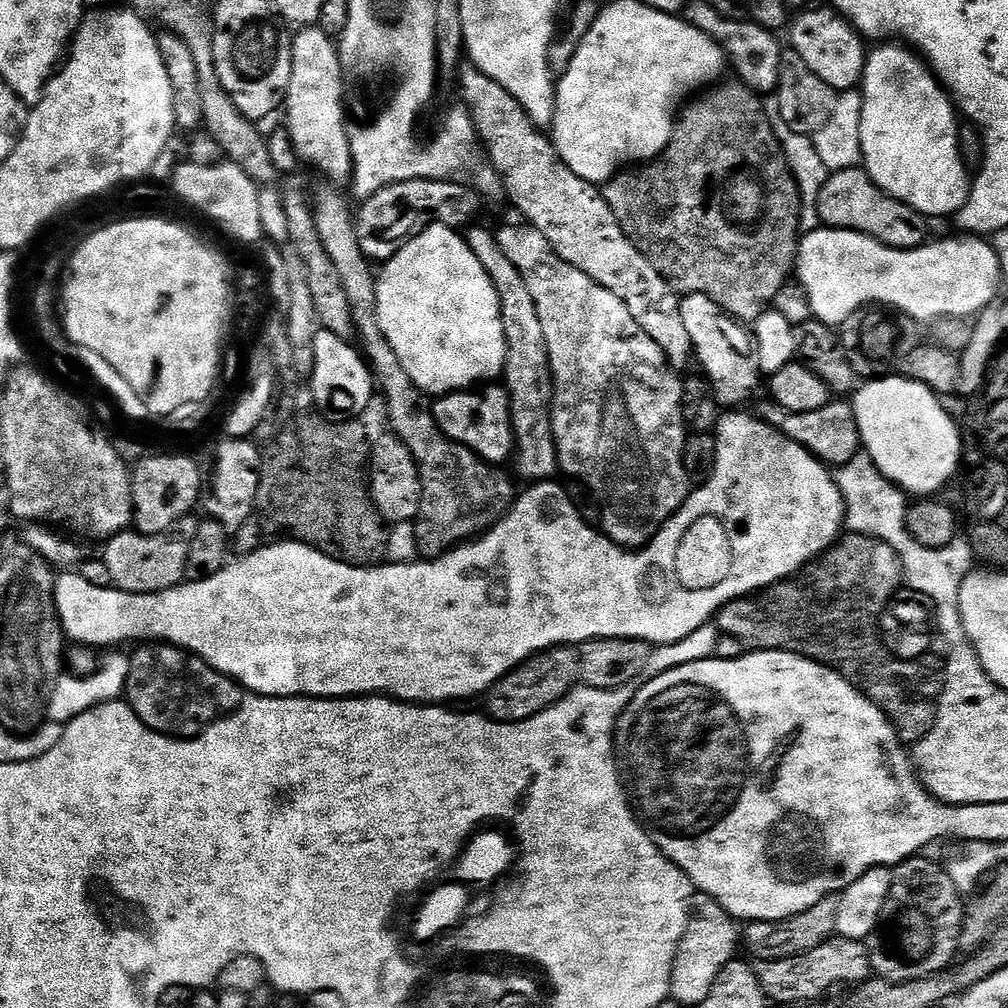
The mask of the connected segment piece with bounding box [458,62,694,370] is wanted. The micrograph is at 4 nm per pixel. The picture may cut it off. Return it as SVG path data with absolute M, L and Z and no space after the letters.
M471 62L461 63L458 69L460 76L460 92L464 95L462 107L468 111L468 116L473 120L480 143L487 153L487 160L504 183L504 196L512 199L512 204L525 216L531 227L538 229L542 238L550 242L552 251L560 255L570 266L582 270L594 282L606 286L634 314L634 322L647 336L654 338L658 346L666 354L669 364L677 370L684 370L688 363L693 363L694 353L690 334L686 334L686 326L682 323L682 310L680 309L681 297L664 280L660 271L641 254L630 242L630 238L620 228L618 218L610 210L610 206L604 201L603 191L597 185L586 182L570 170L560 161L551 139L541 129L536 127L535 122L522 110L522 106L505 88L498 86L494 78L482 74Z

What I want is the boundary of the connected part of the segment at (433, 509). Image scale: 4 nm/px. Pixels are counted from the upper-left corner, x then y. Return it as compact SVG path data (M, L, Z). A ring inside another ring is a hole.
M328 182L321 185L310 196L314 226L318 226L318 238L322 238L322 246L326 246L330 262L334 262L338 278L342 278L346 298L350 298L356 336L361 344L359 347L372 369L379 395L380 392L384 395L388 420L392 423L391 435L397 436L408 447L418 466L422 482L422 506L414 521L418 534L418 550L424 558L443 556L445 552L483 536L508 513L514 503L512 480L506 473L500 472L504 470L483 460L465 444L448 439L426 404L424 408L425 392L412 381L410 374L406 374L402 362L398 362L398 354L394 354L390 342L386 342L386 334L382 334L376 309L378 276L362 246L358 246L354 208L348 205L348 200L340 193L343 191L339 187Z

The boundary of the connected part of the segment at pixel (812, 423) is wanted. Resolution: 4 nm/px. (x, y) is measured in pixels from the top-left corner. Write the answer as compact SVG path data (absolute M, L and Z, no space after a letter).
M844 398L833 399L831 404L822 406L822 410L810 410L810 414L788 412L775 402L767 402L758 411L759 419L773 428L780 429L788 439L798 442L811 452L817 460L828 466L841 466L850 464L851 460L861 451L860 431L856 415L851 403Z

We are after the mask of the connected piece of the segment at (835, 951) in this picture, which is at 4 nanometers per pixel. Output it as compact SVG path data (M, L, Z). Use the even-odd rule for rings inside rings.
M838 935L814 946L814 950L809 952L777 960L753 959L751 965L767 999L776 1004L804 1004L807 1000L820 1000L835 984L859 986L873 975L867 943Z

